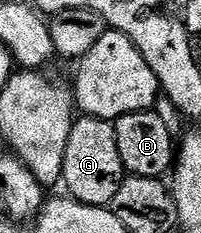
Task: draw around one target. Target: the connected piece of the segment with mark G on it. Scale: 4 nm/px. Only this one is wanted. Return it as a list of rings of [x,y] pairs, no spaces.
[[[77,118],[70,129],[70,141],[66,141],[62,183],[68,186],[67,194],[91,207],[108,207],[125,178],[113,124],[106,119]]]

